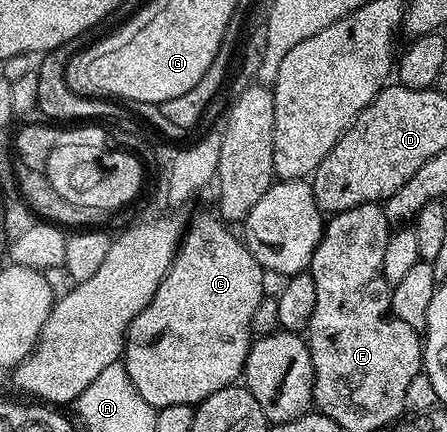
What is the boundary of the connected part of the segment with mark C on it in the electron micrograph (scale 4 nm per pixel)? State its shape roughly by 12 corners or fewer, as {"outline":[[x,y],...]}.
{"outline":[[213,212],[125,333],[154,408],[242,377],[267,274]]}

